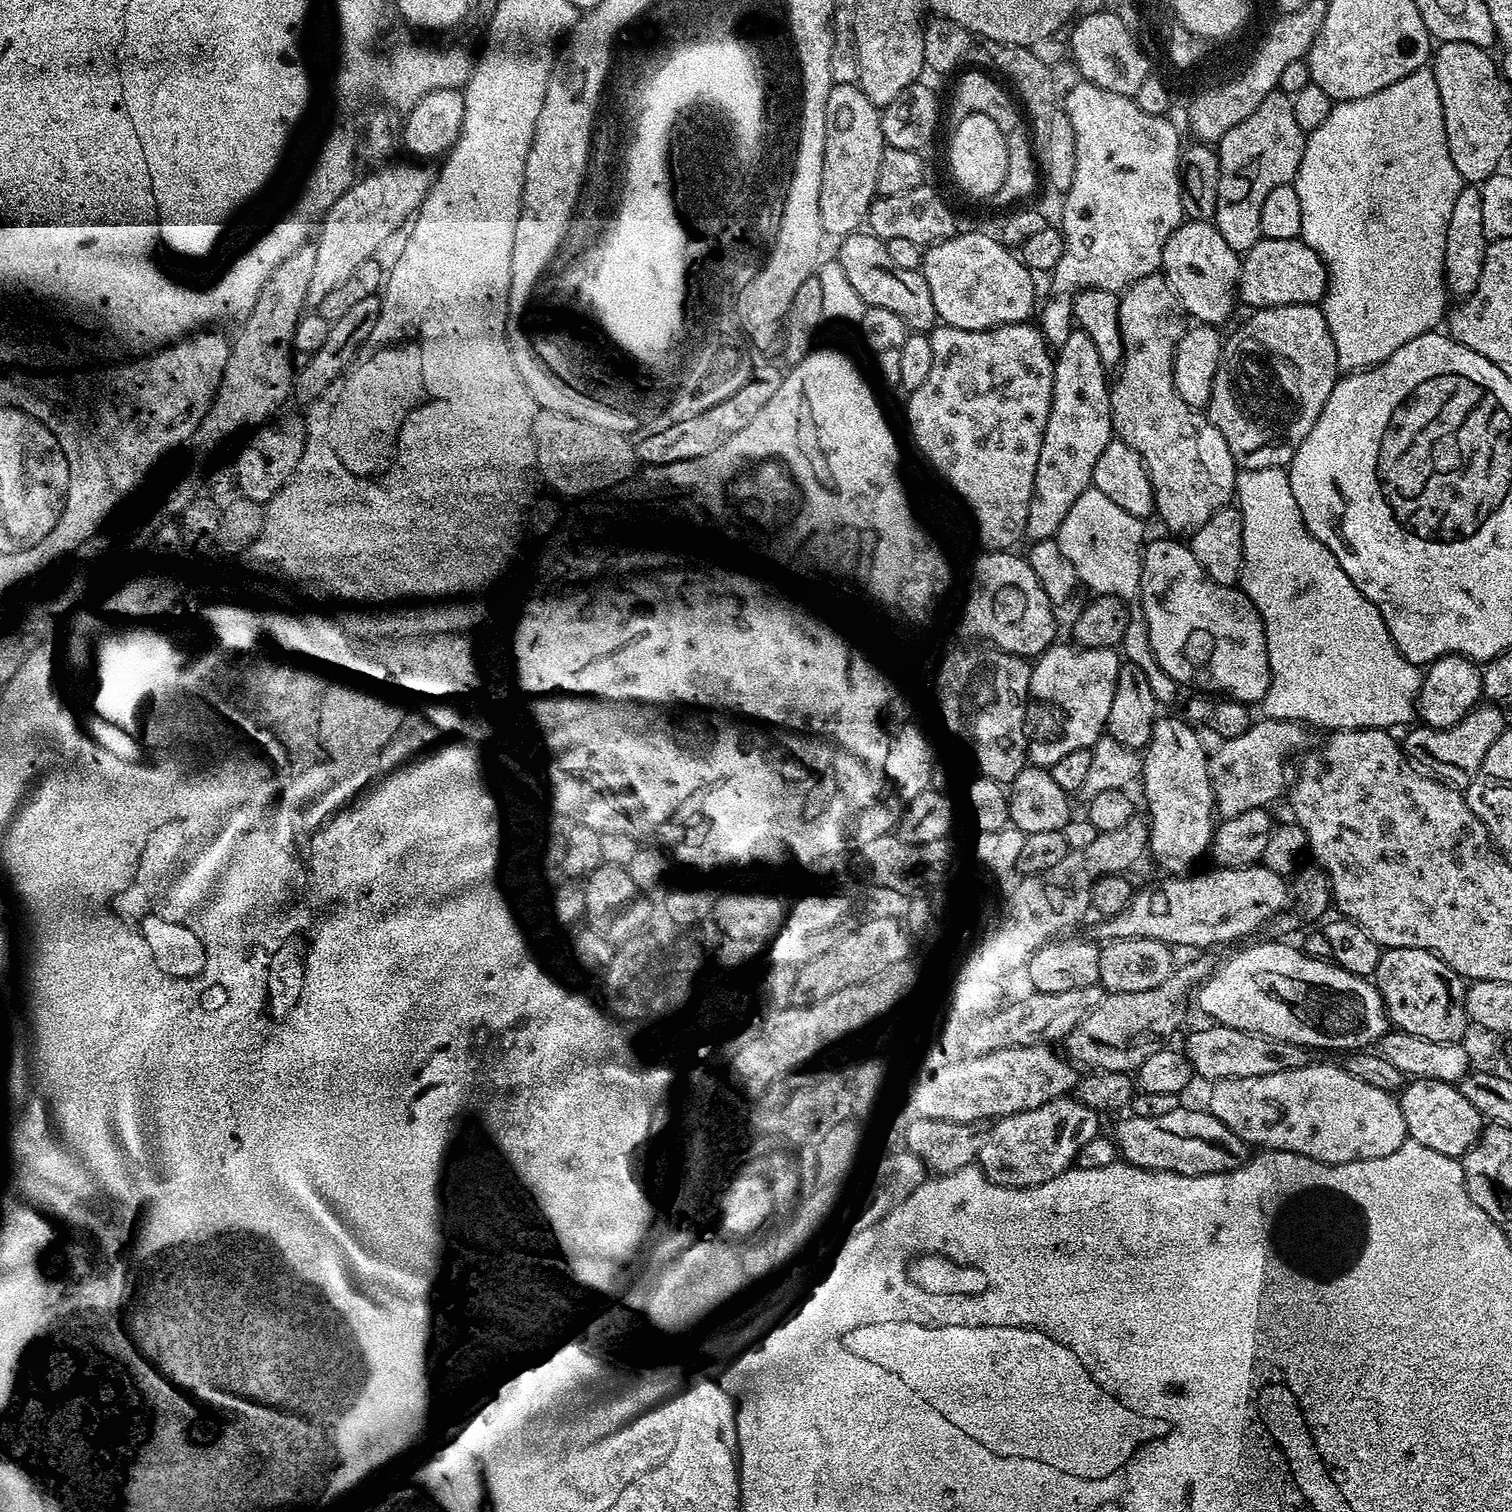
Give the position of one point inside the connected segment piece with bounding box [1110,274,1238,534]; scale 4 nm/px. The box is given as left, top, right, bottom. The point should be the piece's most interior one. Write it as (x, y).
(1193, 473)

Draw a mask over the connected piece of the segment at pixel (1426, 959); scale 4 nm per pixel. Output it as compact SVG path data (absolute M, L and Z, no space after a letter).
M1386 948L1380 953L1378 970L1374 977L1376 989L1384 999L1384 1009L1388 1011L1391 1023L1406 1034L1418 1034L1418 1038L1430 1038L1430 1042L1460 1042L1464 1031L1470 1028L1468 1012L1464 1008L1466 981L1458 975L1442 958L1421 948Z

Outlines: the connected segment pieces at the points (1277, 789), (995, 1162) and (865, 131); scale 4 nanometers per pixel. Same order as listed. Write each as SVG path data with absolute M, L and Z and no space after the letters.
M1260 718L1250 725L1246 734L1225 740L1222 750L1210 757L1212 791L1216 794L1219 815L1227 818L1246 814L1246 810L1268 808L1283 792L1285 795L1290 780L1288 759L1299 748L1309 747L1308 736L1304 732L1307 732L1305 725L1294 720Z
M1071 1095L1059 1096L1057 1100L1051 1100L1041 1108L1019 1112L1017 1116L1003 1117L995 1125L996 1137L993 1135L989 1139L983 1154L980 1155L979 1163L996 1184L1005 1184L1007 1188L1033 1188L1045 1184L1058 1178L1077 1163L1077 1156L1083 1147L1101 1135L1100 1120L1101 1113L1089 1104L1083 1104L1079 1098Z
M833 83L826 102L826 146L822 162L820 213L825 233L855 232L867 221L872 201L876 199L878 166L885 150L880 125L881 109L860 88L859 83Z

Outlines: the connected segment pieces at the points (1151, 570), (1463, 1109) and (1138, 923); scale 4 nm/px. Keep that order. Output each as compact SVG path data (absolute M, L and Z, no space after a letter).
M1168 538L1172 540L1152 540L1149 539L1144 546L1144 561L1142 562L1142 578L1140 579L1140 595L1139 603L1144 603L1144 613L1142 619L1148 625L1148 637L1150 638L1150 646L1152 653L1156 656L1158 666L1162 666L1162 670L1166 670L1166 674L1170 674L1170 678L1176 680L1177 685L1185 686L1189 684L1192 688L1205 688L1205 693L1219 694L1221 697L1229 700L1239 700L1240 703L1249 706L1259 705L1263 701L1266 690L1270 686L1270 678L1272 671L1270 670L1270 662L1268 661L1268 647L1266 646L1266 634L1264 633L1264 623L1260 617L1260 612L1254 606L1254 602L1250 602L1248 595L1239 587L1229 586L1227 584L1219 584L1214 582L1214 578L1210 578L1210 574L1206 574L1206 570L1202 570L1202 566L1198 562L1198 558L1194 558L1191 547L1187 543L1179 544L1179 539Z
M1409 1079L1399 1093L1402 1118L1406 1122L1408 1139L1438 1150L1438 1154L1463 1158L1476 1144L1486 1127L1484 1115L1474 1110L1468 1099L1462 1098L1459 1087L1441 1080Z
M1252 864L1249 868L1217 867L1212 871L1216 872L1208 872L1205 876L1172 874L1164 878L1168 880L1154 885L1149 892L1139 891L1117 916L1109 916L1099 921L1101 924L1096 928L1097 934L1101 936L1099 939L1115 942L1130 938L1154 938L1173 946L1182 944L1186 948L1212 948L1215 944L1228 944L1231 940L1252 936L1263 924L1271 925L1277 917L1289 911L1289 881L1274 874L1274 870L1264 867L1263 864Z

